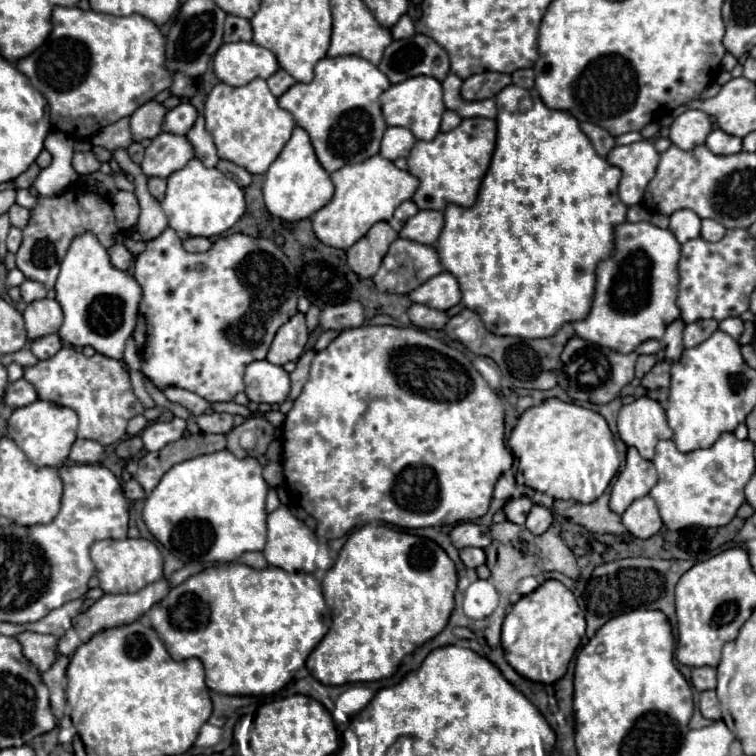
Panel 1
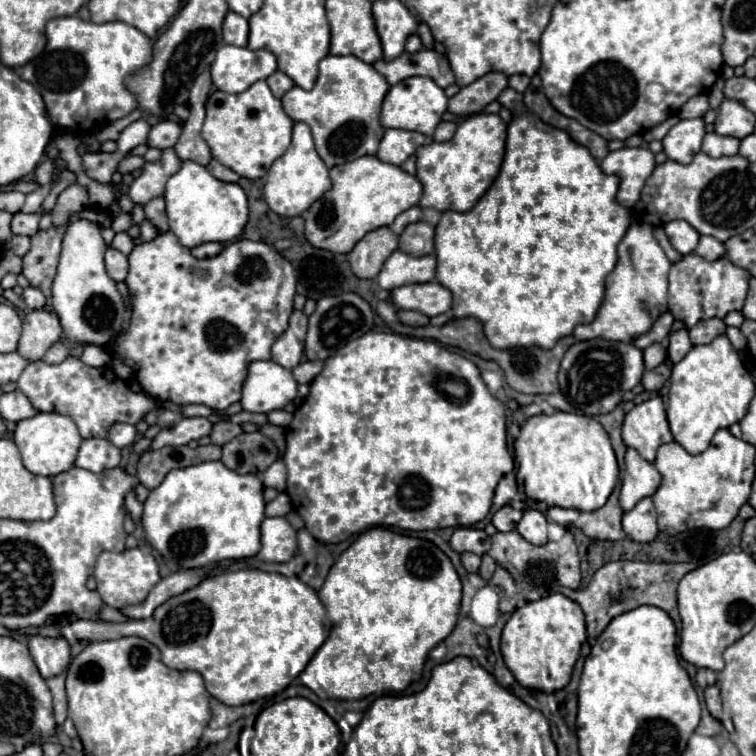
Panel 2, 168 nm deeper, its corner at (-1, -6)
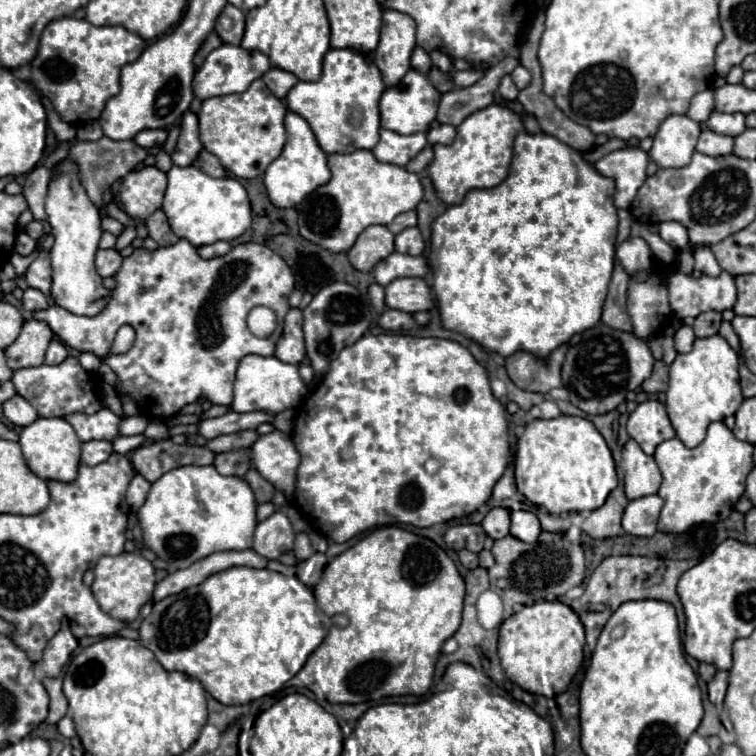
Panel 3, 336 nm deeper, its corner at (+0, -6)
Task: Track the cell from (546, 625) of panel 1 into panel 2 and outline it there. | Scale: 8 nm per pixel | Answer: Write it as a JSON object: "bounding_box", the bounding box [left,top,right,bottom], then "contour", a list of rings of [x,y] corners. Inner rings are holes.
{"bounding_box":[502,593,586,693],"contour":[[[552,593],[540,601],[526,603],[512,613],[502,631],[502,656],[522,687],[554,693],[568,685],[584,641],[586,625],[580,605],[562,593]]]}

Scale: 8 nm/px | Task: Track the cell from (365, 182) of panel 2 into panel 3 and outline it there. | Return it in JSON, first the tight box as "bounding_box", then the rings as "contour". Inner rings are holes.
{"bounding_box":[299,151,423,253],"contour":[[[371,151],[329,155],[331,181],[311,193],[299,207],[299,233],[333,253],[349,251],[359,233],[369,225],[389,225],[395,215],[413,211],[423,197],[421,179],[405,167],[381,163]],[[341,205],[341,209],[339,209]],[[341,213],[341,225],[339,225]]]}

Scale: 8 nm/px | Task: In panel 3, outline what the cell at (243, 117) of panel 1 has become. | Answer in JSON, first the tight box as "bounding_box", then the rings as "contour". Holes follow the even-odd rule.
{"bounding_box":[199,79,287,179],"contour":[[[257,79],[245,93],[233,93],[223,97],[209,97],[203,101],[199,117],[199,131],[203,147],[217,155],[223,167],[239,179],[253,179],[265,173],[267,165],[275,161],[287,141],[285,135],[287,109],[281,99],[271,95],[267,85]]]}

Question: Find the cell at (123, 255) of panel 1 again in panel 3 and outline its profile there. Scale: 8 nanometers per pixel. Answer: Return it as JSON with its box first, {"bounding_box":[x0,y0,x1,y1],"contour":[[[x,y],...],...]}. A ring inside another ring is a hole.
{"bounding_box":[95,249,123,277],"contour":[[[99,249],[97,251],[95,265],[97,265],[97,271],[101,277],[113,277],[119,271],[121,263],[123,263],[123,257],[119,255],[117,249]]]}

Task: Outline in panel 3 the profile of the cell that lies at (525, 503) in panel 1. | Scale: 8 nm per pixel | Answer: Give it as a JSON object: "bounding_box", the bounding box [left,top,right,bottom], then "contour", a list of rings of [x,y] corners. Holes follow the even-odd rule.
{"bounding_box":[483,507,511,539],"contour":[[[497,507],[497,509],[491,509],[487,513],[487,517],[483,519],[483,529],[489,537],[493,539],[503,539],[509,535],[509,527],[511,527],[511,513],[509,509],[503,509],[503,507]]]}

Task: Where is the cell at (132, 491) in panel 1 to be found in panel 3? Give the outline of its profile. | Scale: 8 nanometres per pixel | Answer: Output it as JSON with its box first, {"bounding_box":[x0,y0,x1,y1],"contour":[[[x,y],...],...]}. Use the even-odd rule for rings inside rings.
{"bounding_box":[127,475,151,511],"contour":[[[135,475],[135,479],[131,481],[131,485],[127,489],[127,503],[131,505],[133,511],[137,511],[145,503],[149,487],[151,487],[151,483],[147,483],[141,475]]]}

